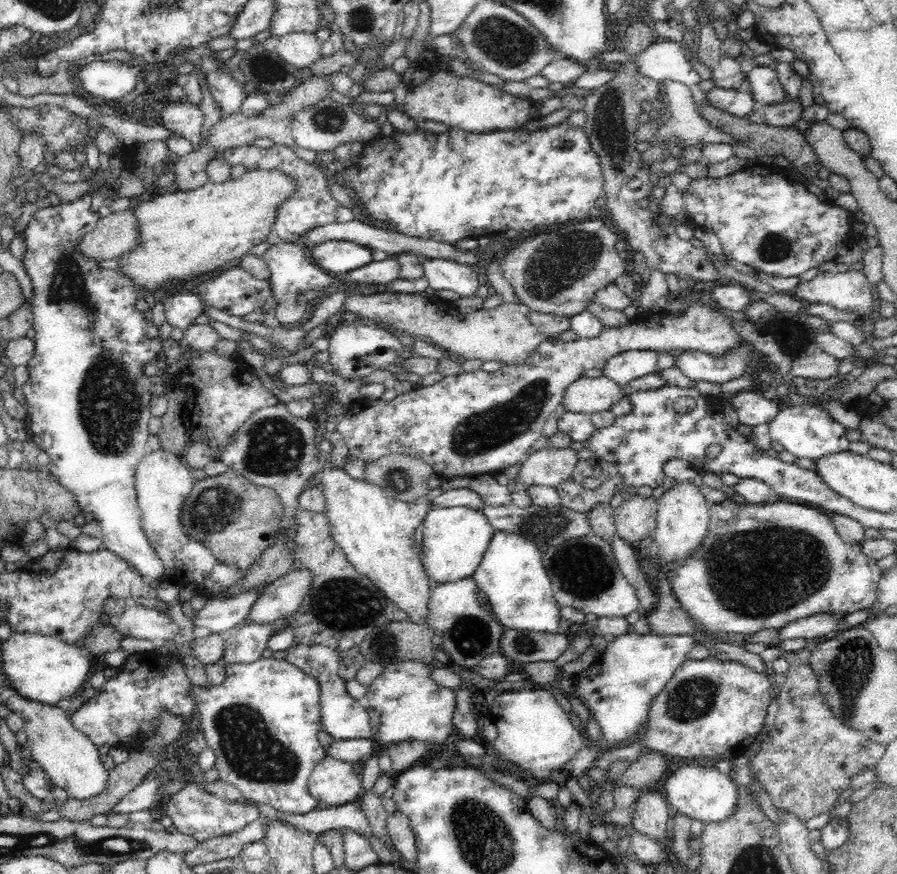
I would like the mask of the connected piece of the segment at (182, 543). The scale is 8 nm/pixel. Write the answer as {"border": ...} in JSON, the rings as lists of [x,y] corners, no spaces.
{"border":[[[162,448],[148,451],[140,462],[135,475],[137,506],[141,510],[141,526],[153,550],[160,557],[165,575],[172,584],[180,588],[193,584],[194,595],[206,598],[222,598],[234,590],[247,576],[239,565],[226,564],[215,556],[211,548],[195,540],[184,529],[183,506],[192,492],[194,478],[182,460],[174,453]]]}

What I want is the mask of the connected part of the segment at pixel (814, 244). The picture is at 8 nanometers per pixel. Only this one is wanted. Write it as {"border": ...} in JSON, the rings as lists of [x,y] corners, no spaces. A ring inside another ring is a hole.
{"border":[[[740,170],[724,178],[692,179],[683,196],[691,224],[713,232],[728,257],[764,274],[786,278],[799,276],[810,268],[819,267],[830,260],[834,261],[838,250],[854,229],[851,218],[848,217],[849,210],[834,201],[819,200],[802,183],[791,178],[782,178],[782,173],[783,171],[776,174],[750,174],[750,170]]]}

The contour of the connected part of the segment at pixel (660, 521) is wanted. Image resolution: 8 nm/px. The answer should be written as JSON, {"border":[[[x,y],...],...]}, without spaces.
{"border":[[[677,481],[678,484],[667,490],[659,499],[657,510],[656,556],[660,561],[676,560],[677,557],[688,557],[705,538],[709,530],[708,502],[700,487],[692,481]]]}

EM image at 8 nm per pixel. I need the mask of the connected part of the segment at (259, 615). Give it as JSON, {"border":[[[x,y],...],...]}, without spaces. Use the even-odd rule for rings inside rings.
{"border":[[[290,569],[272,581],[258,596],[245,622],[264,623],[288,616],[300,608],[312,586],[312,569]]]}

